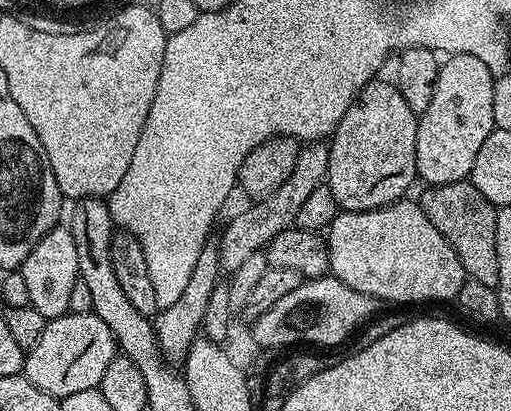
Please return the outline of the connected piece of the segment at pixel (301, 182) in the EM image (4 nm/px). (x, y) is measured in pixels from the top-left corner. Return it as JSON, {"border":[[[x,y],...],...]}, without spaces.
{"border":[[[310,141],[299,150],[296,157],[296,169],[292,169],[292,177],[272,193],[272,197],[251,202],[250,207],[246,207],[230,224],[226,227],[222,239],[217,240],[218,245],[218,266],[223,272],[232,273],[248,261],[248,257],[259,254],[267,243],[272,242],[281,231],[286,231],[294,226],[296,213],[300,213],[300,208],[304,201],[312,195],[313,190],[326,183],[328,173],[328,161],[330,160],[330,148],[325,142]]]}

